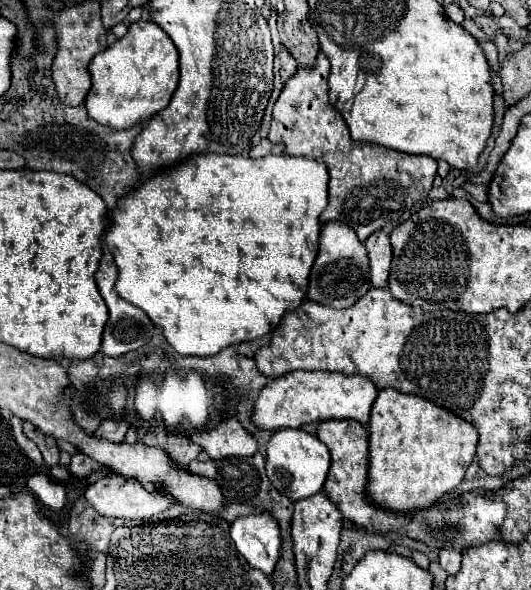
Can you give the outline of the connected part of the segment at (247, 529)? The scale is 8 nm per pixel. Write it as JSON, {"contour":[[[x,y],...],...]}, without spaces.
{"contour":[[[273,515],[237,517],[231,525],[231,539],[251,567],[273,573],[281,551],[281,527]]]}

